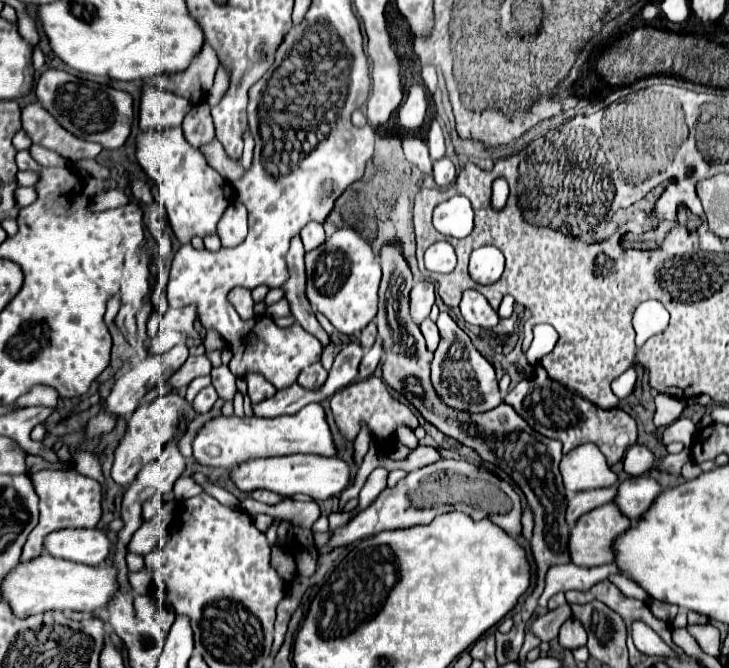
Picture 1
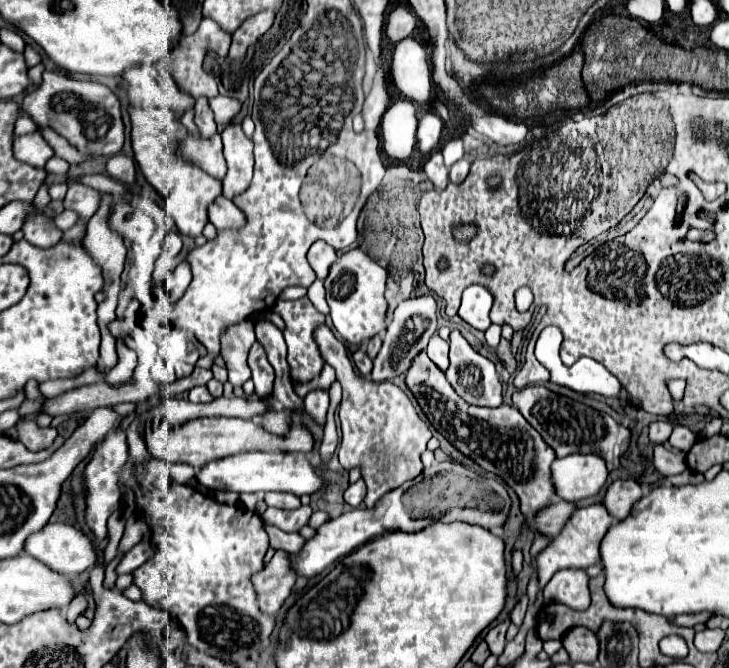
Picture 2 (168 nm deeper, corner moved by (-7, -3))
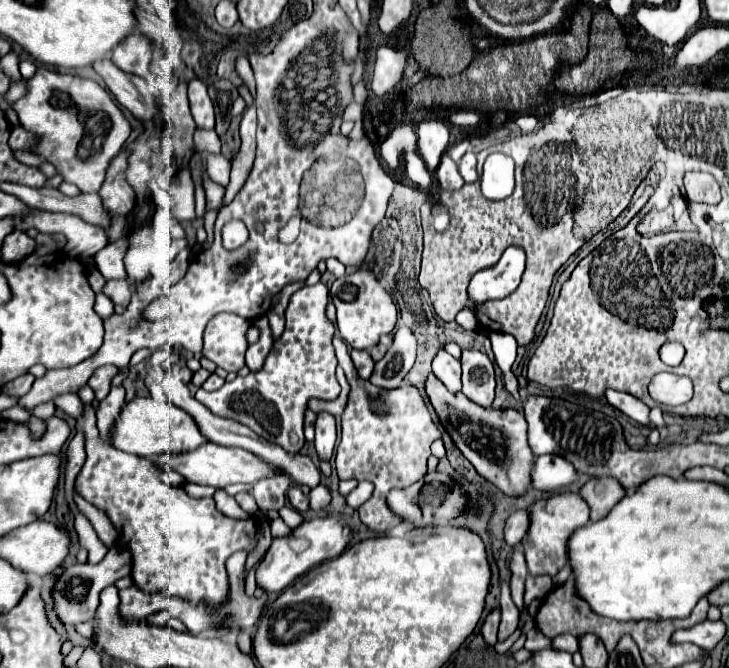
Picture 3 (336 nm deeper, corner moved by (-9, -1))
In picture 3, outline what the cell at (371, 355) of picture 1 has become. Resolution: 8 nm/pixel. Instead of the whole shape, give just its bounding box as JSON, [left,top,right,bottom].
[377,327,417,389]

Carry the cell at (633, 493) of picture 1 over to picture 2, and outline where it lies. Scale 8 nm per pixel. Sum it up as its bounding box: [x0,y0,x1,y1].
[605,479,643,521]

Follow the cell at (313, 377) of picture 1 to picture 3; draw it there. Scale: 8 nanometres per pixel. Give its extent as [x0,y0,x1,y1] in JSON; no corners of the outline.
[315,413,337,461]

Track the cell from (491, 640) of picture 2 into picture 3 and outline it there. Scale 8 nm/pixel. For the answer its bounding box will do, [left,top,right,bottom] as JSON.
[499,582,519,641]

